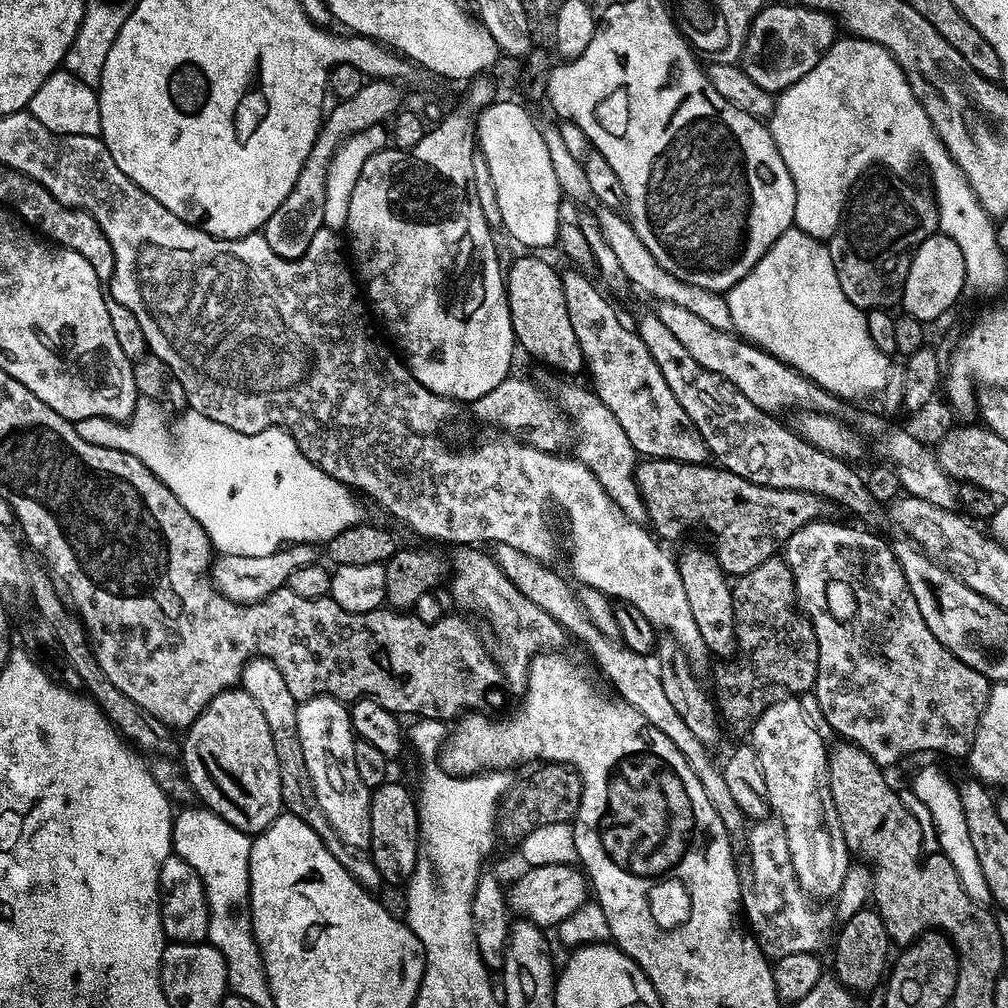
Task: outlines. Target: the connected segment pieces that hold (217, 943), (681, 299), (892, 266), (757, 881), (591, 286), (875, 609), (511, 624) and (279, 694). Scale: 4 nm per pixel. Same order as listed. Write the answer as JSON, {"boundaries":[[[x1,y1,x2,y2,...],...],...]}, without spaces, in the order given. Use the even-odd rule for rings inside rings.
{"boundaries":[[[184,806,175,813,172,822,172,847,175,855,182,857,190,866,198,870,204,883,208,899,208,938,207,943,216,947,225,958,228,967,228,988,237,996,250,998,257,1006,272,1004,272,995,268,993,268,979,264,973,264,959,260,957,260,947,256,944,256,935,252,929,252,909,248,907,250,890,250,850,253,837,249,833,230,826,223,818,207,806]],[[616,210,601,212,601,216,598,217,601,232,605,236,606,242,610,244,611,249,614,250,615,257,618,258,619,265,622,266,629,285,633,289,635,287,641,288,646,295,654,296,658,302,682,306,684,310,690,310,692,314,698,314,698,318,702,318,702,322,708,322,717,330,733,331,730,306,725,293,706,290,702,286,686,282,683,276,676,272,666,270,656,261,654,254,650,254,650,250,646,250,646,242,642,242,642,238,638,238,638,234,632,229,631,220,625,218]],[[868,174,857,183,854,191,851,193,850,199,846,205,846,211,840,221,840,229,830,237,827,241,828,249,830,250,830,258,834,262,834,270,838,274,838,282,842,282,842,294,846,294,846,298,850,302,854,302,854,306,871,310,874,308,893,307,892,303,901,299,904,291,904,283,906,282,906,274,910,270,910,262,914,258,914,254,918,250,918,246,922,246,922,242,926,242,926,238,933,235,938,228,938,205,931,195,928,196,924,192,919,192,916,188,911,188,904,180,899,180,896,176,872,176]],[[779,819,755,821,747,829,747,836,748,864,752,867,752,877,749,880,747,877,742,892,742,912,752,935,760,943,760,949,773,961,782,959,786,954,819,953,828,924,823,914,812,905,815,904,813,897,798,882]],[[569,268,561,273,563,282,564,294,566,296,567,304,569,306,570,321,574,326,574,333,578,336,578,342,581,344,582,354,586,361,586,372,592,375,591,387,594,389,596,397,612,411,614,418,618,418,618,426,622,426,622,430,626,430,626,438,630,438,630,446,634,446,634,450,644,458,651,457,675,457,676,451,676,424,689,423,686,410,680,408,678,398,674,398,674,394,670,390,670,386,666,386,666,378,662,378,662,370,658,370,658,362,654,362,654,358,650,354,650,350,646,350,646,342,642,342,642,338,631,327,627,328,626,325,620,320,615,308,610,304,609,300,596,288,595,284,586,278,576,268]],[[826,518,814,519,809,524,802,526,796,533,792,534,782,548,783,559,786,560,792,570,792,576,796,579,796,590,799,603,806,613,807,619,812,621,812,629,818,642,818,674,816,675,816,686,814,697,824,720,845,741,856,744,881,768,891,769,891,764,899,762,903,756,911,752,949,752,956,756,967,753,972,737,976,735,976,728,980,725,980,719,984,708,988,705,988,693,990,682,978,670,966,666,934,634,930,634,930,626,922,618,922,610,918,610,918,602,914,602,914,594,910,592,910,586,906,582,906,574,902,572,902,566,898,558,892,553,891,543,864,528,851,528,848,524,835,524],[860,616,868,616,860,624]],[[460,546,450,556,450,584,452,596,469,613,477,612,492,627,496,640,500,643,500,652,495,653,496,663,504,671,504,682,509,693,516,698,523,697,528,689,528,675,532,660,545,650,560,650,565,646,566,633,542,606,534,606,506,574,496,565,496,559,483,547]],[[254,656,244,664,240,675,240,684,245,692,258,702,266,722,270,722,270,734,274,738,274,750,278,754,280,767,280,781,282,782,282,805,287,815,297,816,306,822,306,826,313,828,322,838,326,850,346,866,348,873,366,889,376,890,382,881,378,874,378,866,374,866,371,855,358,846,350,846,350,842,342,842,340,835,330,826,326,814,322,814,322,806,318,806,318,794,314,794,314,786,310,778,310,770,306,770,306,758,302,758,302,742,298,738,298,701,294,694,290,694,290,686,286,686,286,678,282,678,282,670,274,666,272,660,264,656]]]}

